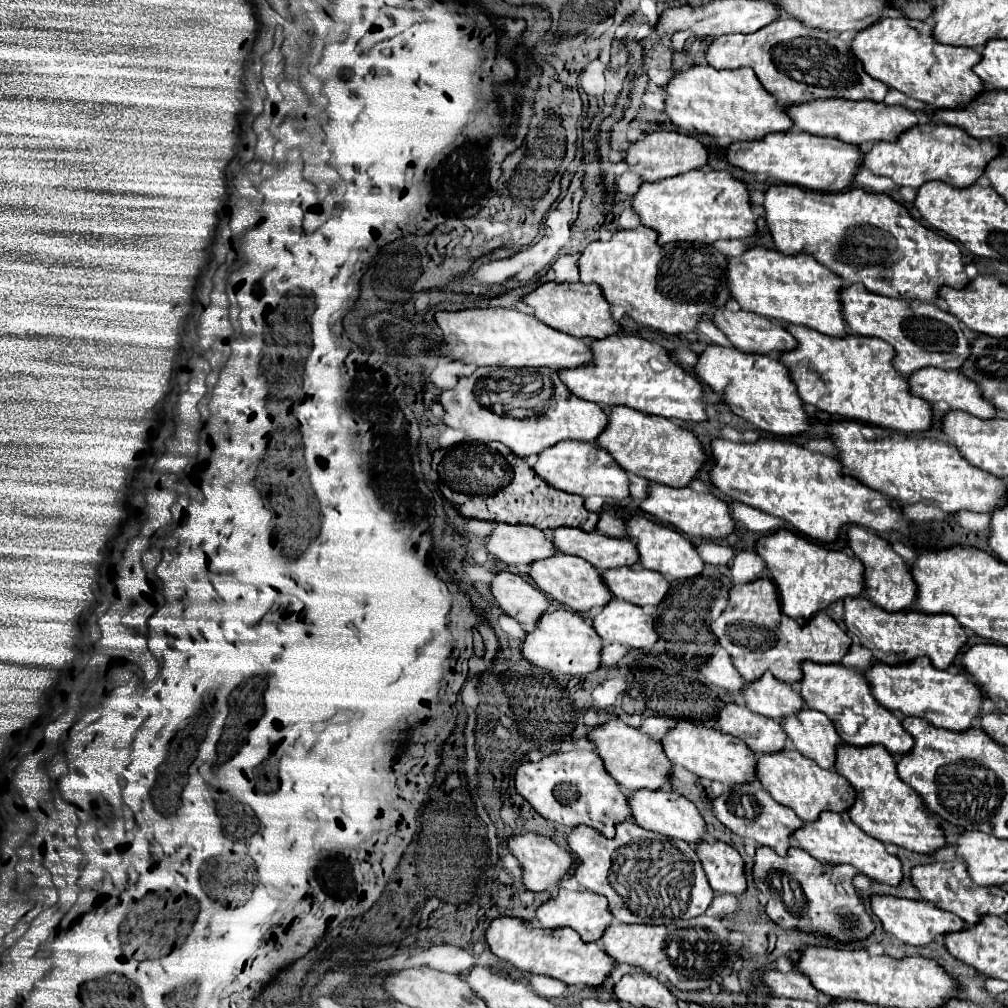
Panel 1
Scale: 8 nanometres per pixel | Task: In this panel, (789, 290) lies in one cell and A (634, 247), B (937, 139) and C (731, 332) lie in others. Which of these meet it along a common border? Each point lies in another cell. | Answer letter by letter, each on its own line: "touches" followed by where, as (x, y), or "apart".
A: touches (726, 279)
B: apart
C: touches (763, 316)

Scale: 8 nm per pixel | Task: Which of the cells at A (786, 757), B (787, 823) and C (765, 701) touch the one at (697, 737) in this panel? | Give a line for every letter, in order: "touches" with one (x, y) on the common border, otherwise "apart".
A: touches (755, 768)
B: touches (741, 783)
C: apart

